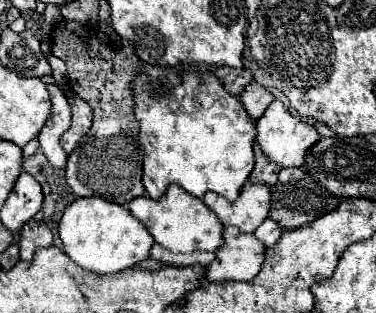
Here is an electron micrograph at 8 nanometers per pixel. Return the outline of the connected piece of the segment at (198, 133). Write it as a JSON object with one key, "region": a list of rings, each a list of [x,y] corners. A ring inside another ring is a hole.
{"region":[[[180,65],[182,83],[170,89],[162,97],[144,97],[144,81],[148,75],[136,75],[134,87],[134,117],[140,125],[140,147],[144,151],[142,161],[142,183],[152,199],[158,199],[168,185],[176,183],[194,197],[202,197],[206,191],[216,191],[218,195],[234,201],[254,169],[254,139],[256,125],[248,117],[242,101],[236,95],[228,95],[218,83],[212,65]],[[202,73],[208,73],[202,83]],[[198,103],[198,107],[194,107]],[[228,121],[228,123],[222,123]]]}

